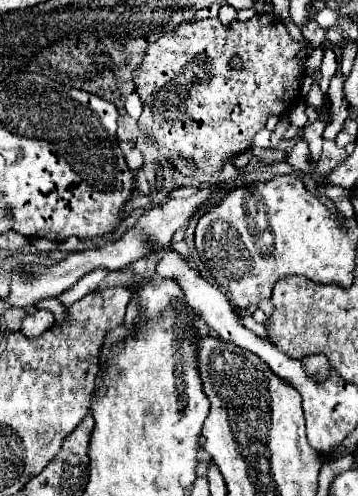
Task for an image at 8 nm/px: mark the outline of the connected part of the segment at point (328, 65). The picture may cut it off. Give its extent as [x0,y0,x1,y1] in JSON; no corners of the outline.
[320,49,336,101]

